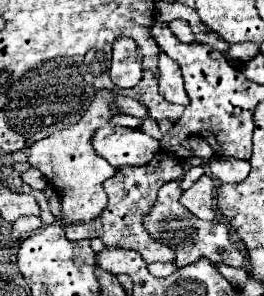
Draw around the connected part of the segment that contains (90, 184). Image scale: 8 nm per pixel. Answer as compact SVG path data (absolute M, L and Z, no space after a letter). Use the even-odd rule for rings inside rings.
M103 89L95 95L93 103L89 105L89 111L85 111L83 119L77 125L71 125L59 133L53 133L51 137L37 141L27 149L29 165L39 169L47 177L49 185L61 195L61 211L65 221L91 221L99 217L99 213L106 208L108 197L103 190L103 181L113 177L117 171L113 165L103 161L103 157L99 157L93 149L89 149L89 145L95 129L99 125L109 123L109 119L119 113L121 111L115 105L115 95ZM69 201L85 203L85 205L69 205Z

